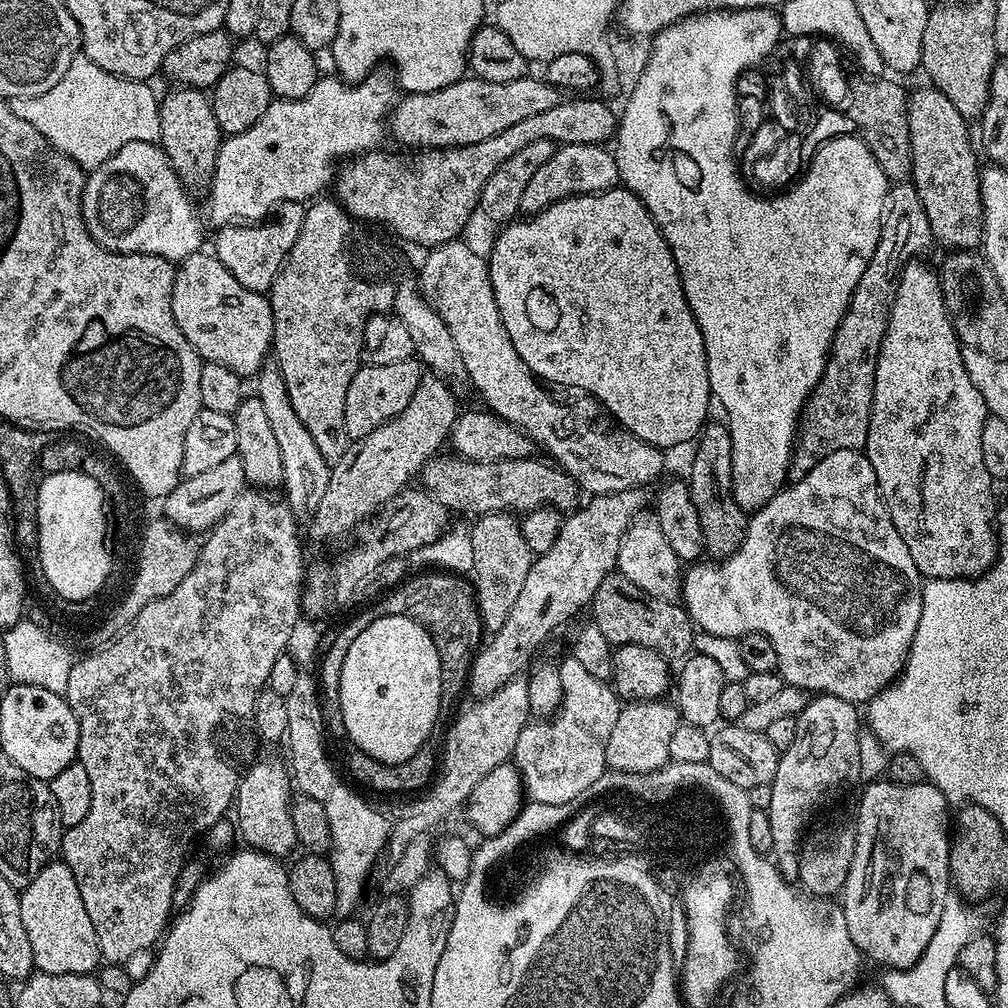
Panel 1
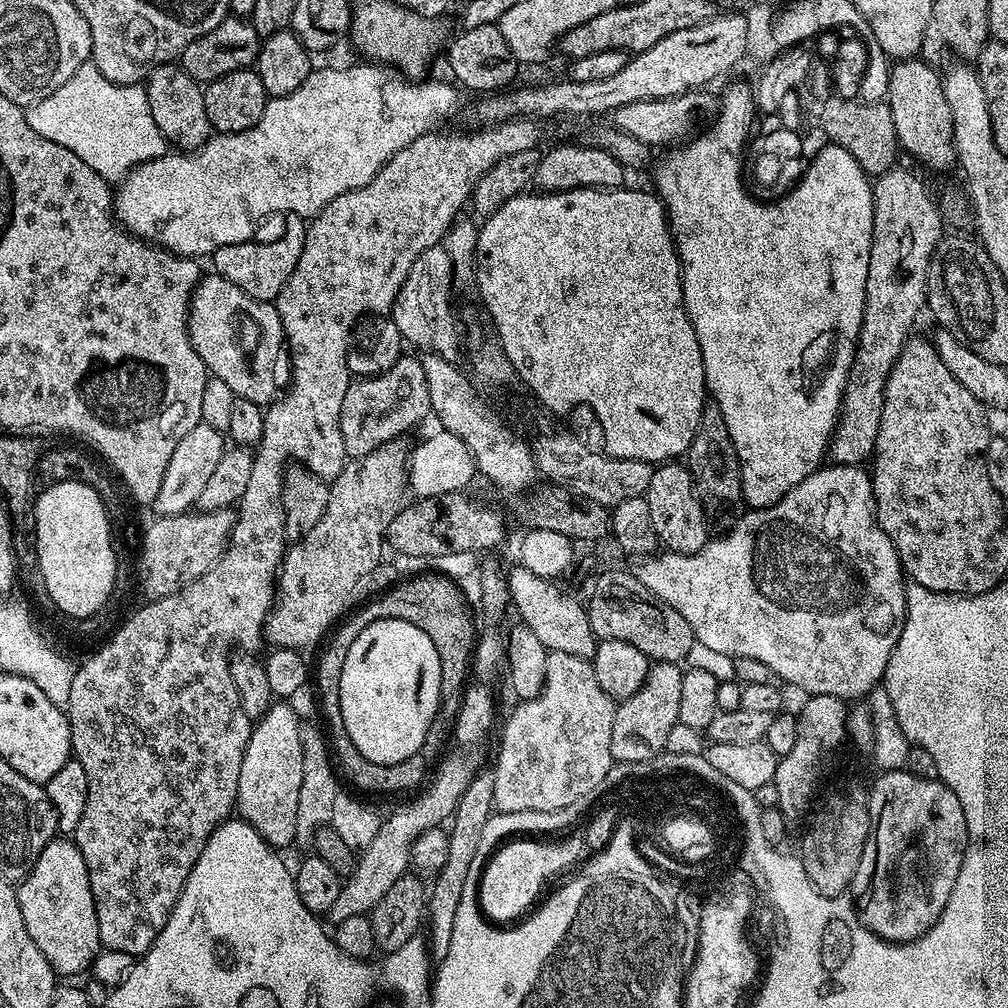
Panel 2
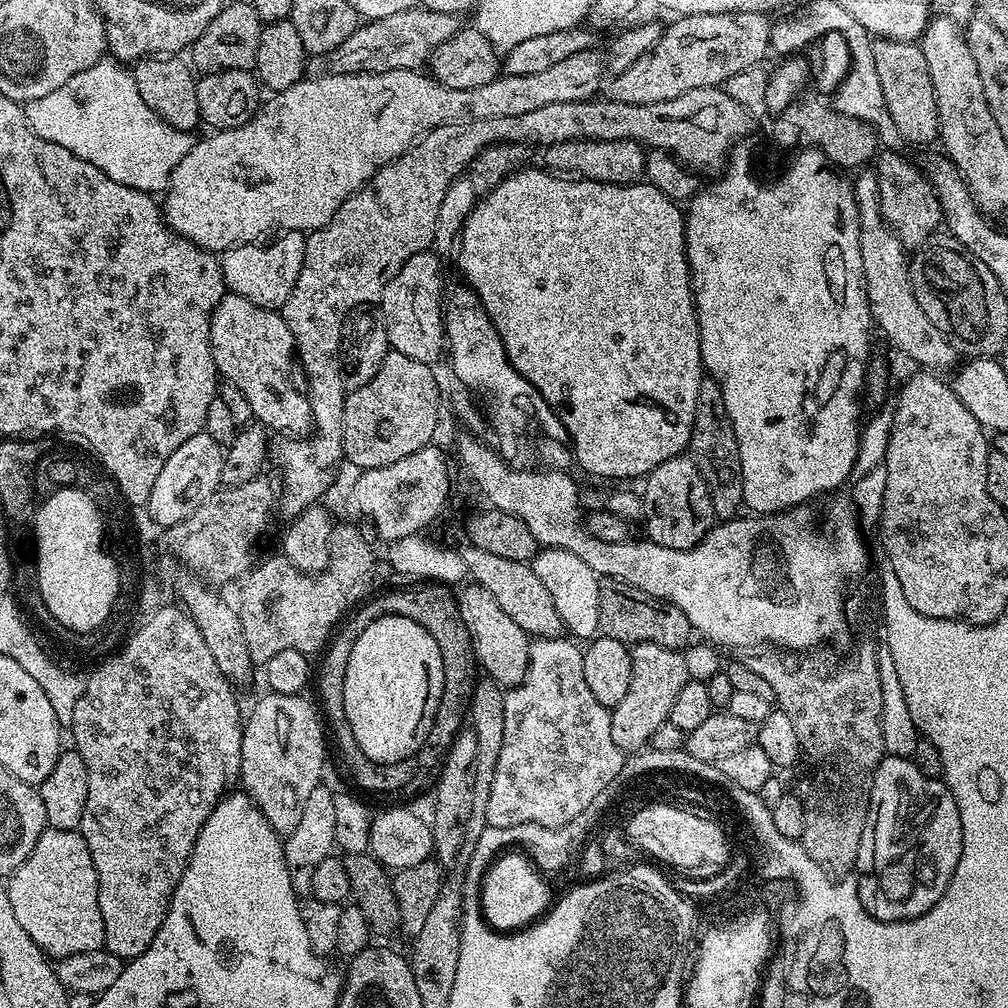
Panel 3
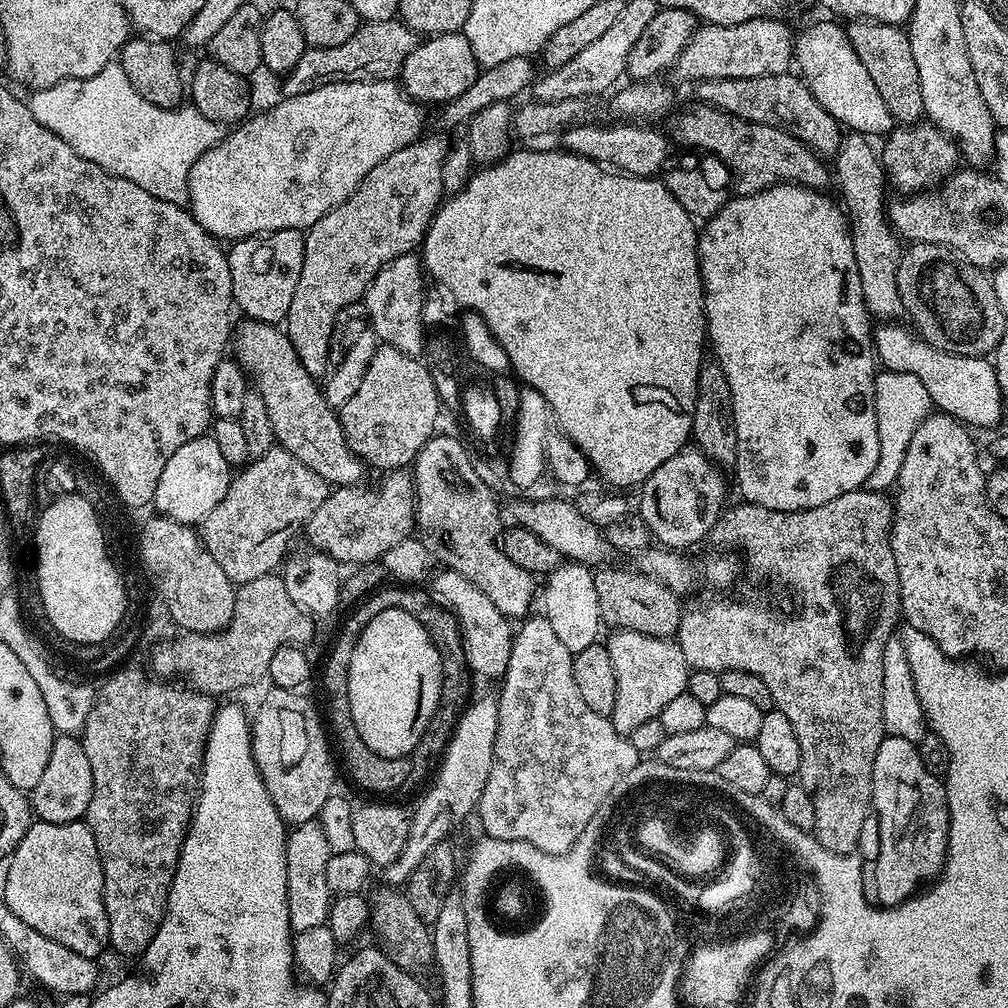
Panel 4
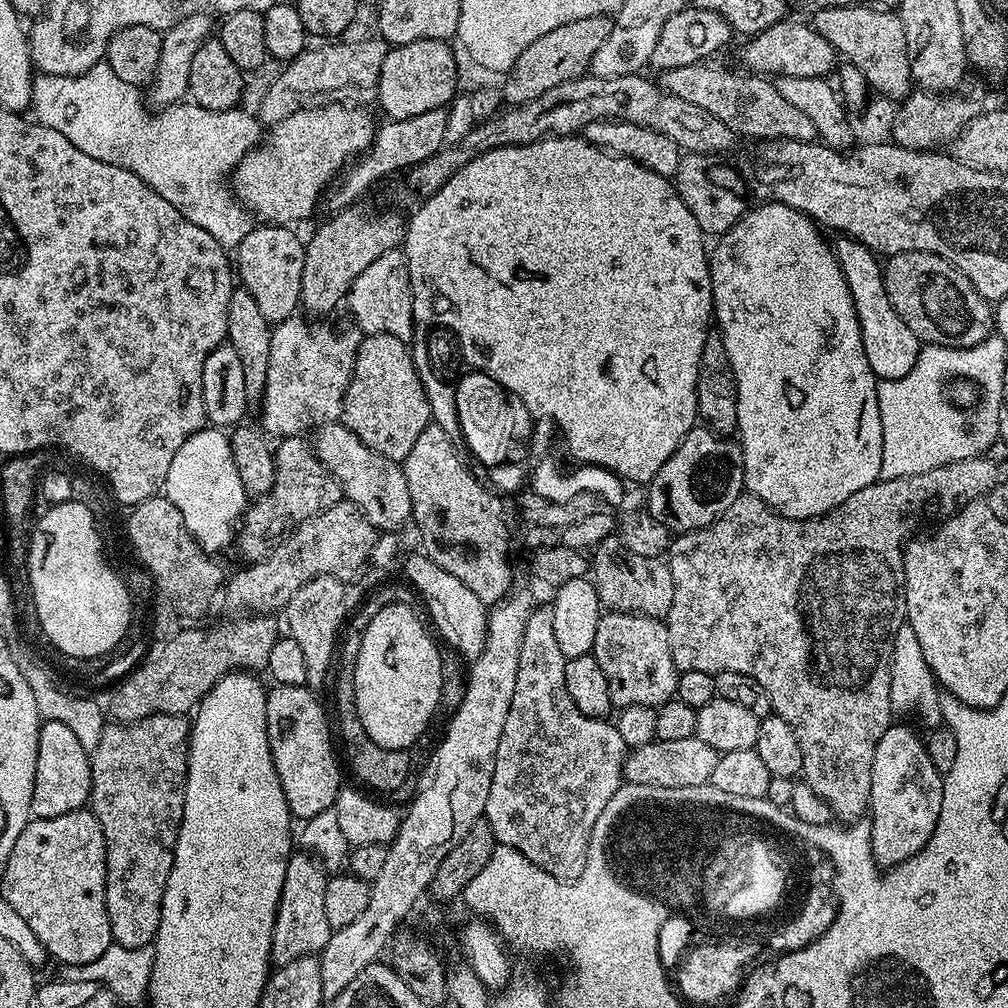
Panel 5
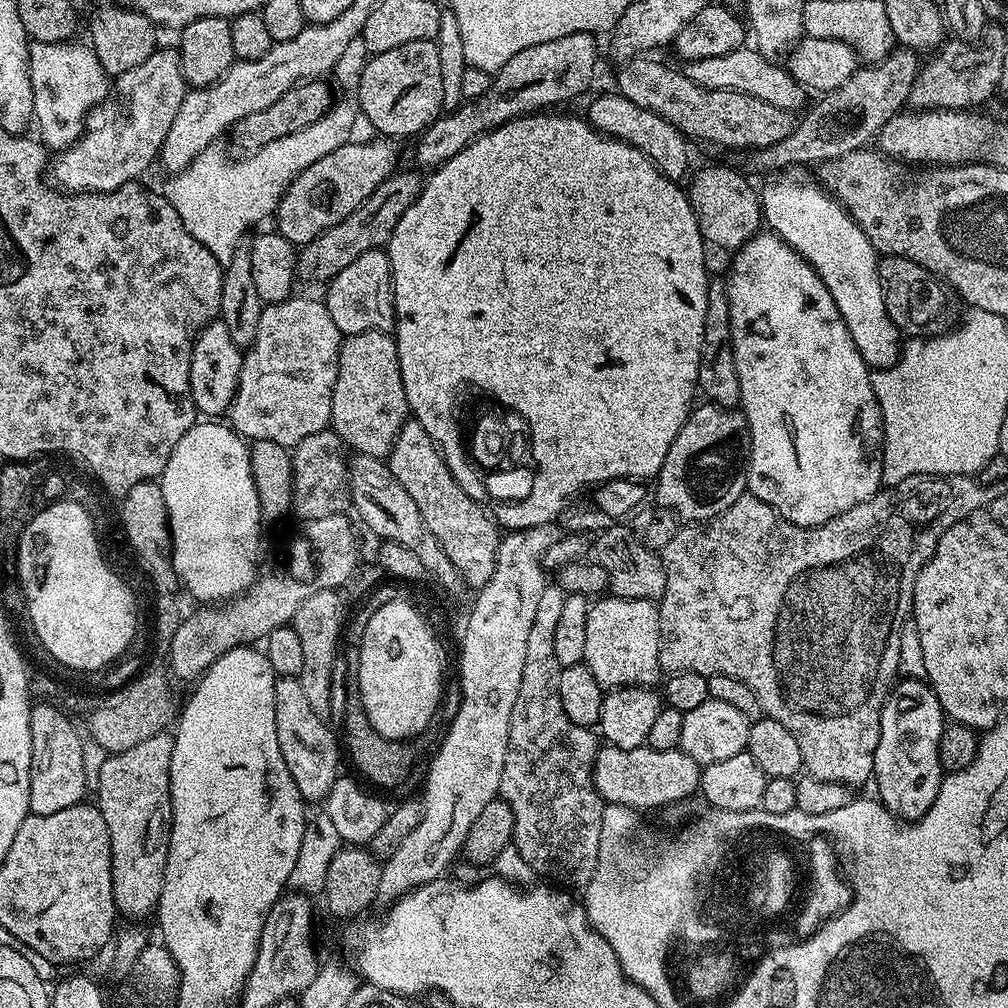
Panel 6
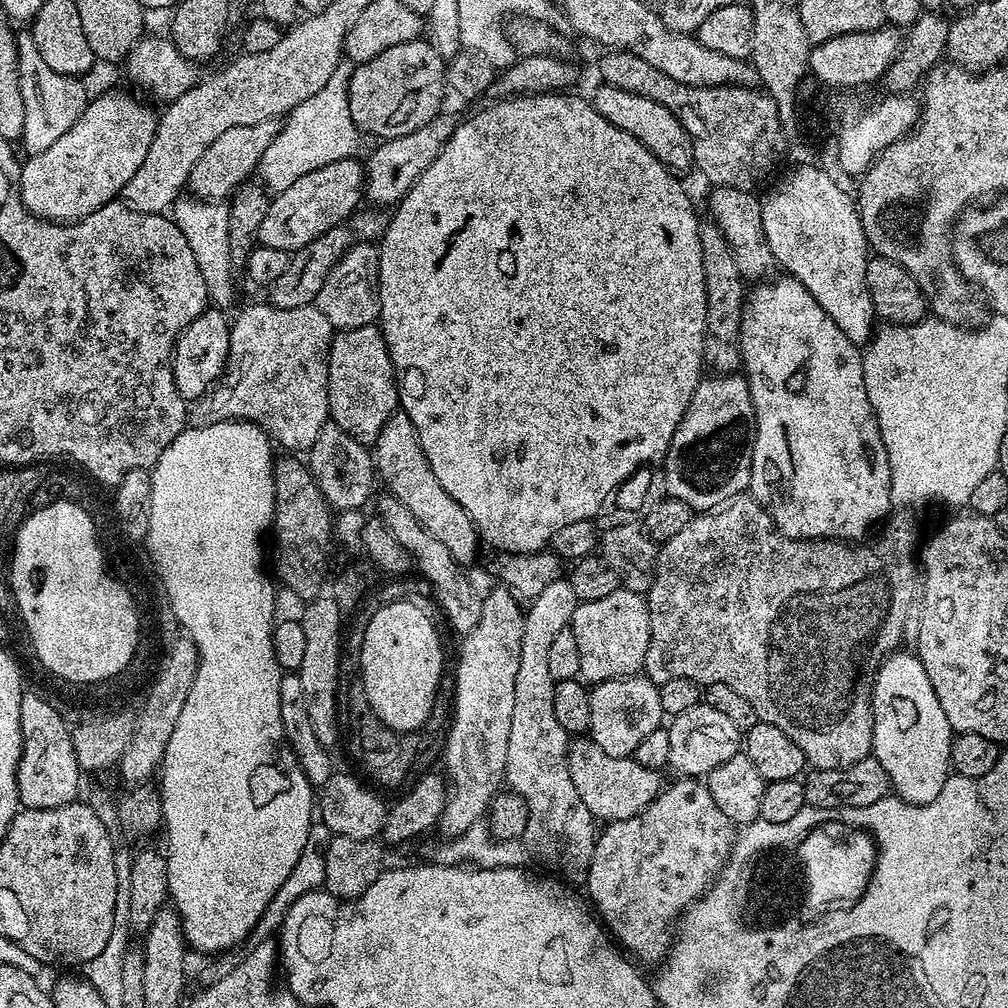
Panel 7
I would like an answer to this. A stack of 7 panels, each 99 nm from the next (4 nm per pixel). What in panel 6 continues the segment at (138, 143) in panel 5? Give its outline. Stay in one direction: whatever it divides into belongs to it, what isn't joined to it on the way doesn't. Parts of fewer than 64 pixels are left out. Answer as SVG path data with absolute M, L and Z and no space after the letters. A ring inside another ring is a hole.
M32 42L28 45L28 69L34 92L34 124L37 129L40 127L39 139L52 150L66 149L78 140L81 132L84 131L88 113L110 96L110 77L102 70L94 50L87 43L76 43ZM351 95L348 96L341 100L339 97L326 115L300 132L255 149L249 160L236 160L231 164L219 146L211 146L171 177L166 195L174 210L178 210L182 226L186 226L186 230L190 230L190 234L198 238L222 266L230 262L236 245L245 239L248 228L275 213L284 192L299 172L353 139L352 127L356 124L356 116L358 120L358 104Z

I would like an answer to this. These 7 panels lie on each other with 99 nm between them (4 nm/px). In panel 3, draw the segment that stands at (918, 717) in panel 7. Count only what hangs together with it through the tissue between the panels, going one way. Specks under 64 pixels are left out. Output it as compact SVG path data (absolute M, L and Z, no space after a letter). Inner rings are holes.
M885 755L878 766L878 770L874 774L870 810L866 818L866 830L862 834L862 846L858 850L858 873L860 872L860 876L858 875L858 879L856 880L856 889L860 895L862 906L874 919L881 920L882 922L913 920L922 914L926 914L926 910L930 910L940 901L942 894L946 894L946 886L958 866L958 858L962 858L963 841L962 818L958 814L958 806L954 802L954 794L948 788L948 785L944 783L943 779L922 774L922 770L918 770L918 766L909 757Z

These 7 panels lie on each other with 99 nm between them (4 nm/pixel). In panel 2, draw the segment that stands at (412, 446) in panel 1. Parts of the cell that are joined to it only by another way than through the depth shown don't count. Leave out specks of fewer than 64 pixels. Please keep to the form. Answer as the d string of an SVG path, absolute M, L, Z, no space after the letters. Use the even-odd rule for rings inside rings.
M392 440L370 454L349 459L342 474L331 481L326 514L322 514L310 534L285 551L280 564L276 603L264 623L269 645L297 650L319 645L337 621L365 599L364 591L384 552L384 535L389 535L394 518L405 503L410 452L402 445L400 440Z

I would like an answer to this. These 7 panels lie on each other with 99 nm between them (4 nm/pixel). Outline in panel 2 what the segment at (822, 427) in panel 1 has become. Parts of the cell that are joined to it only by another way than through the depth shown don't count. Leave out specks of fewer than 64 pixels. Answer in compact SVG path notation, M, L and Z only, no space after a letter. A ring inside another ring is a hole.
M903 166L891 168L886 170L886 174L875 177L872 201L874 230L870 270L866 274L862 330L858 334L856 353L840 403L840 419L836 422L827 450L827 455L835 463L857 466L873 459L878 442L878 426L882 422L886 382L890 378L890 370L894 370L894 362L898 362L904 345L910 339L908 331L916 315L920 308L922 312L925 307L928 299L928 267L934 250L946 232L946 224L934 196L932 200L927 186Z

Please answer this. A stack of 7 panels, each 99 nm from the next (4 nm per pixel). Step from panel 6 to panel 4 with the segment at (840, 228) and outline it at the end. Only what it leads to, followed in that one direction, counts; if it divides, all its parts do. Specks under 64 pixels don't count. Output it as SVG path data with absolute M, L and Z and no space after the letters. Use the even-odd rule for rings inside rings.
M884 322L879 327L873 331L872 346L877 361L887 371L915 372L922 386L926 386L933 405L941 413L954 417L969 429L992 428L999 422L1000 411L1002 411L1000 387L994 378L980 380L969 388L952 388L952 368L948 364L940 364L942 354L937 348L932 348L927 342L921 340L915 331L907 327L904 329L900 322Z

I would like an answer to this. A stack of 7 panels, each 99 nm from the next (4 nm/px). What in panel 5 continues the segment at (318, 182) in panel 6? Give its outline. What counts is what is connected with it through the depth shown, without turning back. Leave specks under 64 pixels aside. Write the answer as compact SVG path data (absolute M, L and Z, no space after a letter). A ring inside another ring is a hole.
M439 108L426 110L426 114L414 114L414 118L388 120L384 124L381 123L377 127L376 137L372 140L368 151L359 158L353 159L327 189L326 204L328 200L329 208L327 211L335 214L342 208L351 208L353 204L364 198L360 196L366 195L379 180L392 176L395 172L403 173L444 147L447 116L447 111Z

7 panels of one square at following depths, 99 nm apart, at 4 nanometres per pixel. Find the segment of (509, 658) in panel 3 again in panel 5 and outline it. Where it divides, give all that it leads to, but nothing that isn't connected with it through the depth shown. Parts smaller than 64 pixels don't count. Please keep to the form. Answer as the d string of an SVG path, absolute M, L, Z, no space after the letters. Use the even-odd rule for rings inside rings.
M426 554L419 555L403 557L403 579L415 589L421 601L425 600L428 603L428 612L432 615L431 627L438 636L440 631L439 639L444 639L452 647L449 649L455 650L465 661L478 659L486 646L488 608L482 602L482 598L478 598L478 594L474 594L474 590L469 590L459 578L454 578L454 574L442 570L442 566L438 566L438 562L434 562Z

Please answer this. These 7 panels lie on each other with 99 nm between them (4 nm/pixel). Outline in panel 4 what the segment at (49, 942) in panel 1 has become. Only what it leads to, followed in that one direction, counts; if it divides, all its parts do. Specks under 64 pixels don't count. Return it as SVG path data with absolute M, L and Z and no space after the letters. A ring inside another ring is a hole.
M36 820L29 824L22 842L18 842L7 864L8 873L4 876L2 898L9 910L18 914L22 922L26 922L26 926L34 926L38 934L46 934L46 938L62 942L62 946L74 950L74 954L96 958L103 948L109 947L108 919L104 905L104 871L98 854L98 842L94 842L94 834L84 820L65 824Z

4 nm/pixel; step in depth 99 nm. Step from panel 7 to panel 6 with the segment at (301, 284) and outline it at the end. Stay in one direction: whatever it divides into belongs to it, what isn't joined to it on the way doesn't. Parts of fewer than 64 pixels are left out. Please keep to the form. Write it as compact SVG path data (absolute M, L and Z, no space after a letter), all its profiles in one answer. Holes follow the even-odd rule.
M403 170L388 176L383 184L374 190L374 194L354 210L353 214L347 215L342 222L316 235L308 244L301 247L297 255L297 273L303 279L312 278L324 284L331 281L362 253L374 248L384 248L402 214L417 200L423 188L423 181L422 176Z

